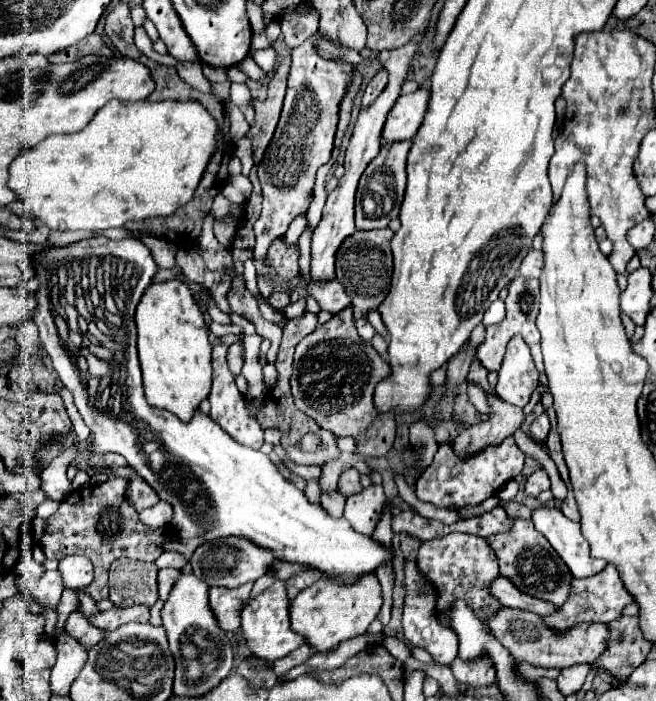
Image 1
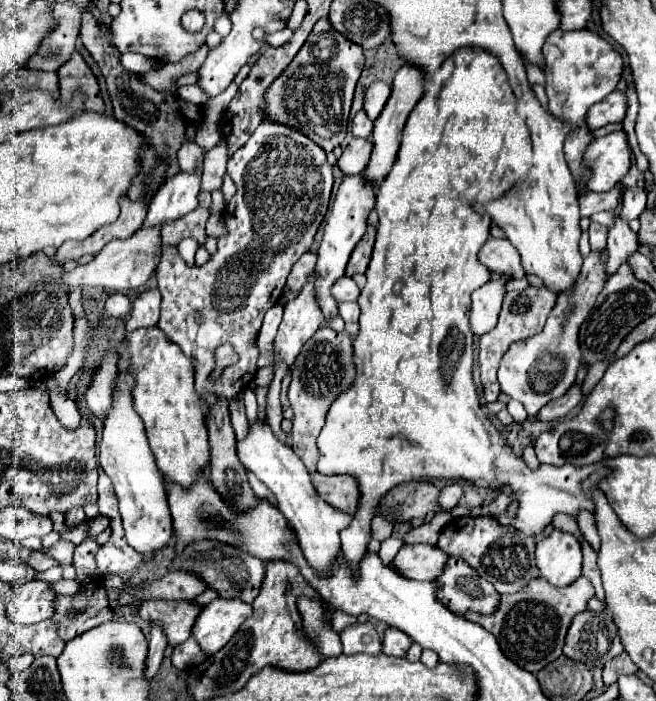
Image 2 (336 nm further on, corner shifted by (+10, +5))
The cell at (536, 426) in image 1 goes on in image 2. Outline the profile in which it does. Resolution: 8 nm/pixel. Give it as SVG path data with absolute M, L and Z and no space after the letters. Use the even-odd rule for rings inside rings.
M571 386L561 398L555 398L553 402L545 404L545 406L539 410L539 414L537 414L537 420L539 420L539 422L553 422L553 420L565 418L581 400L583 400L581 388L579 388L579 386Z

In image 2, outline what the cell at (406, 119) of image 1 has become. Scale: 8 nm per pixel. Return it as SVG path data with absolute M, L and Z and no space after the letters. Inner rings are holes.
M353 138L347 148L343 150L337 166L343 170L343 174L359 174L369 164L373 152L373 138Z

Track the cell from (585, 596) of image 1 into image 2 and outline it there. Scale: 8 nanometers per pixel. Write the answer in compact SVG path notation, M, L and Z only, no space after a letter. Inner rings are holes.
M581 576L579 580L575 580L565 588L557 588L549 584L545 578L535 578L533 582L529 582L529 586L525 586L525 590L517 594L501 596L501 606L497 614L489 618L481 618L479 614L461 614L461 616L481 624L485 630L495 634L503 654L509 660L537 674L543 666L547 666L549 662L561 656L565 634L569 630L571 620L583 610L587 610L587 602L593 596L595 596L595 588L591 580L585 576Z

